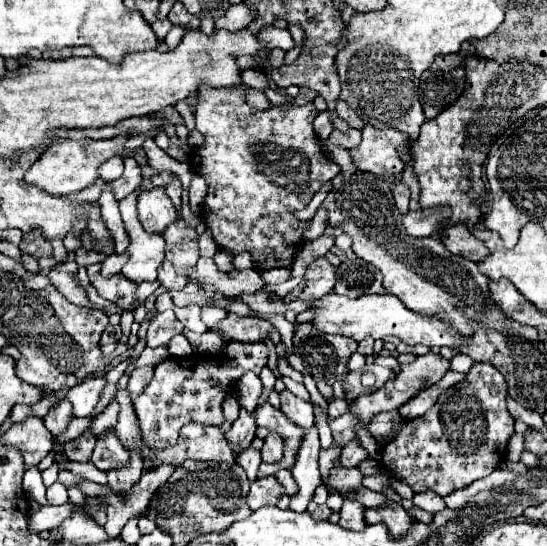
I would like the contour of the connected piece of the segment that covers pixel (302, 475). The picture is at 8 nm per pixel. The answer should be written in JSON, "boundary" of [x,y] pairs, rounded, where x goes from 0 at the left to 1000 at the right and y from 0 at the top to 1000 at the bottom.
{"boundary":[[[578,778],[559,789],[559,797],[548,808],[541,844],[534,852],[534,874],[545,888],[545,899],[530,907],[530,932],[534,936],[559,936],[563,921],[574,910],[574,896],[589,885],[581,866],[581,830],[585,830],[585,808],[581,808],[581,786]]]}

